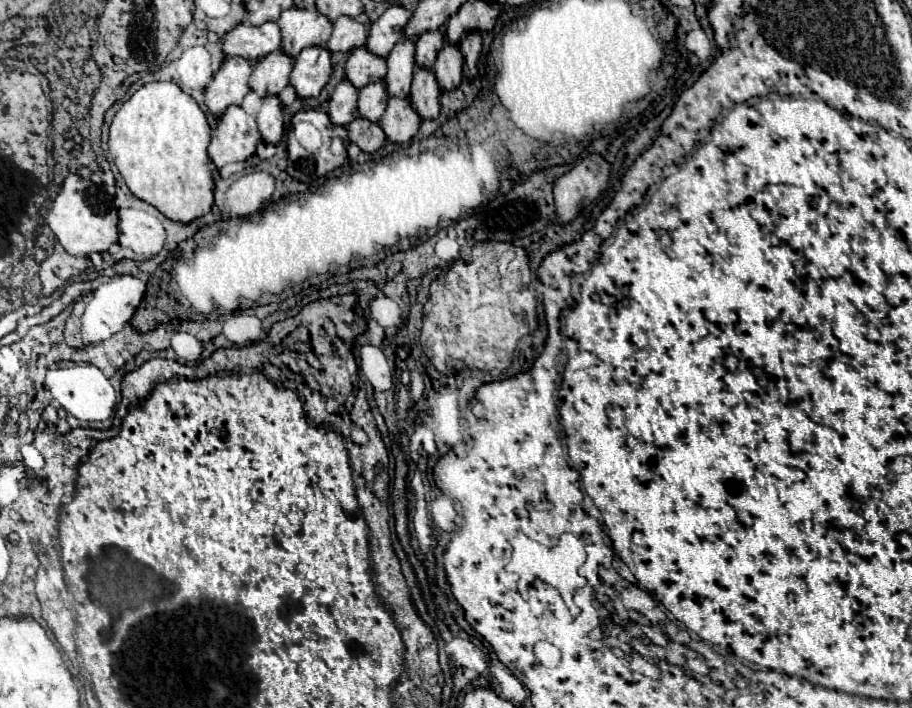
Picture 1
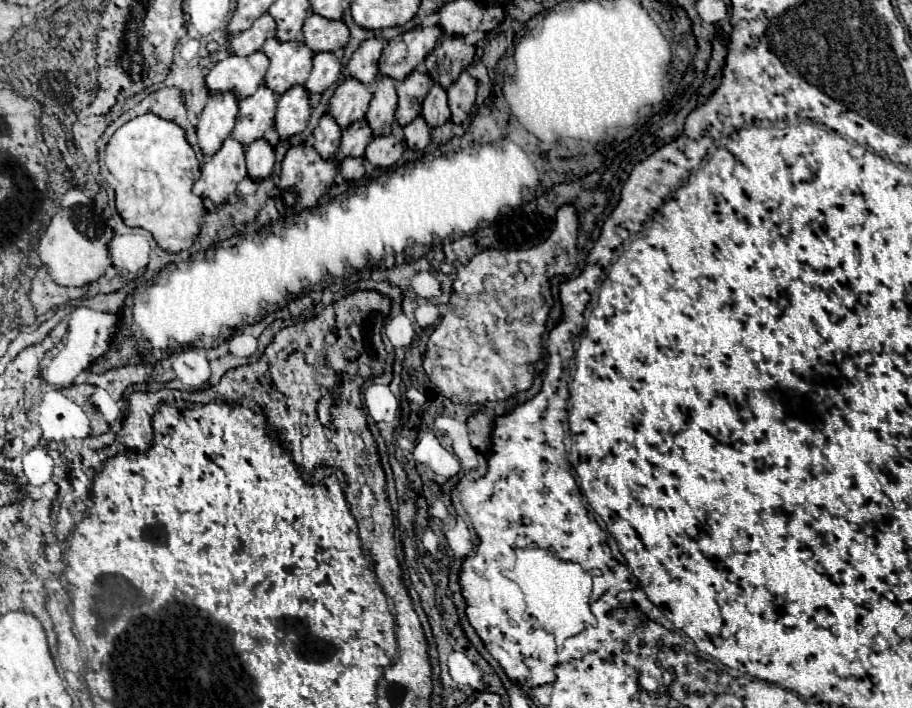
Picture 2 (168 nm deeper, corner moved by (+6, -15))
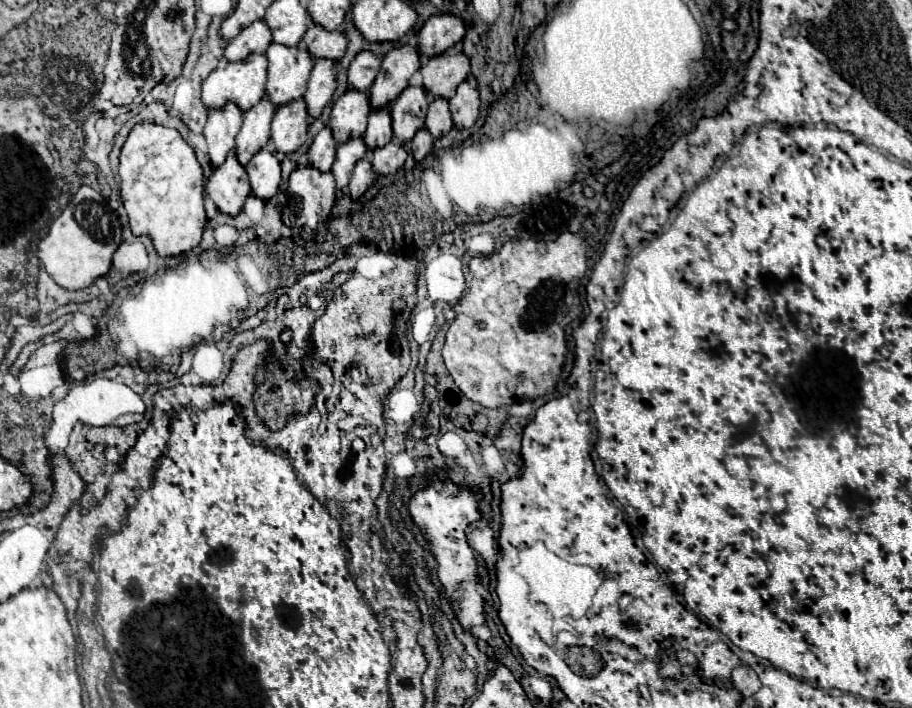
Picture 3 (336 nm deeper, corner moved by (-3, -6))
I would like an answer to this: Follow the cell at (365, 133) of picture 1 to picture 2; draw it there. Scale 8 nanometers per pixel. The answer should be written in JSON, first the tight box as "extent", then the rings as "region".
{"extent":[340,158,366,180],"region":[[[346,158],[340,166],[340,174],[344,180],[362,180],[366,170],[364,170],[364,158]]]}

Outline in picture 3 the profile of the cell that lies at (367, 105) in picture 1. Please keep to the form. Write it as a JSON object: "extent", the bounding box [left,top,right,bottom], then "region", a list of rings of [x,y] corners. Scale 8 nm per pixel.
{"extent":[331,137,367,191],"region":[[[363,137],[349,139],[347,143],[341,143],[337,147],[337,157],[335,157],[335,163],[331,167],[335,181],[337,181],[337,191],[341,191],[349,183],[351,169],[355,167],[355,163],[359,159],[365,157],[365,153],[367,153],[367,145],[363,143]]]}

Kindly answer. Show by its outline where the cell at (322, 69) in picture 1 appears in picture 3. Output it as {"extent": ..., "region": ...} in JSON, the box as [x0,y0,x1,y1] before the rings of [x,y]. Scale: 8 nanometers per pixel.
{"extent":[271,99,307,153],"region":[[[295,99],[295,103],[287,103],[287,107],[279,107],[275,111],[271,139],[279,151],[293,153],[307,141],[307,127],[307,105],[303,99]]]}

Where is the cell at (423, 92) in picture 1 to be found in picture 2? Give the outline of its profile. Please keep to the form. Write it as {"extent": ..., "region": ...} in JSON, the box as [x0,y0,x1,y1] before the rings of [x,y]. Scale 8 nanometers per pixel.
{"extent":[404,116,430,150],"region":[[[418,116],[418,120],[414,120],[404,128],[404,136],[410,150],[424,150],[430,142],[430,128],[422,120],[422,116]]]}

